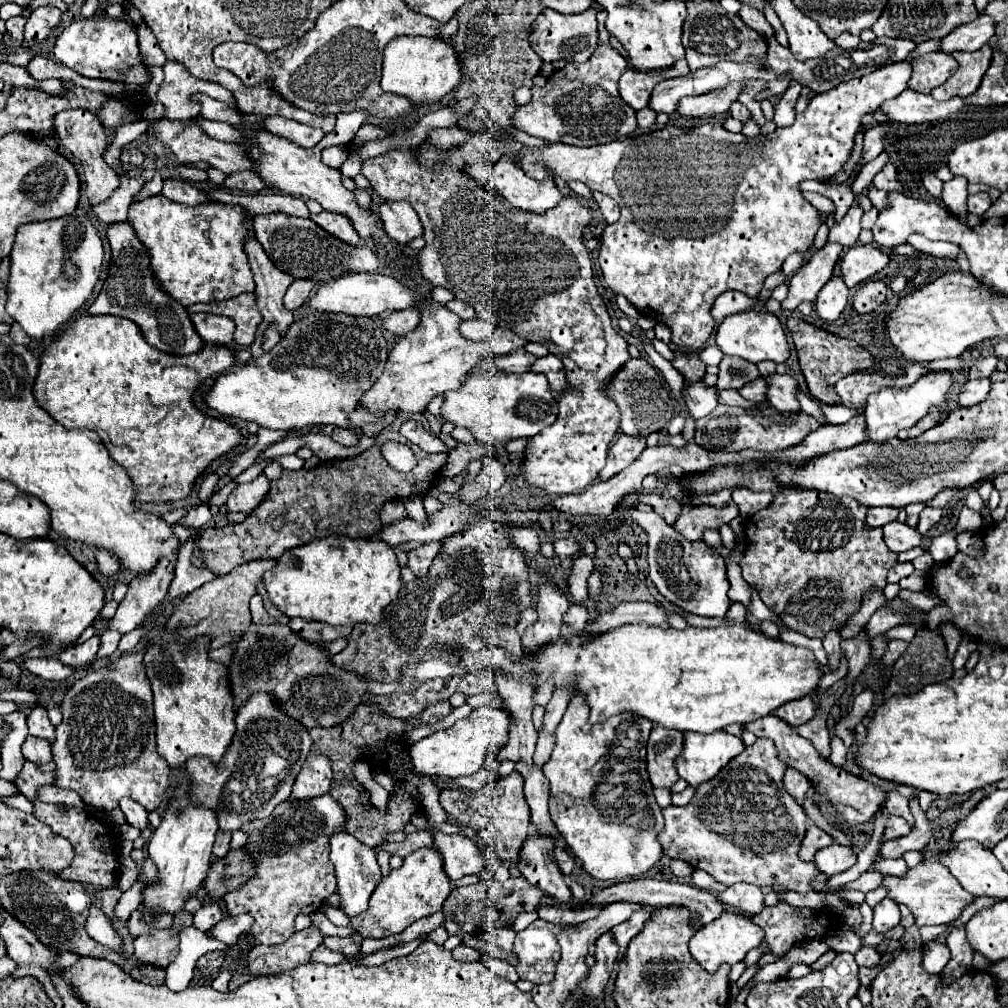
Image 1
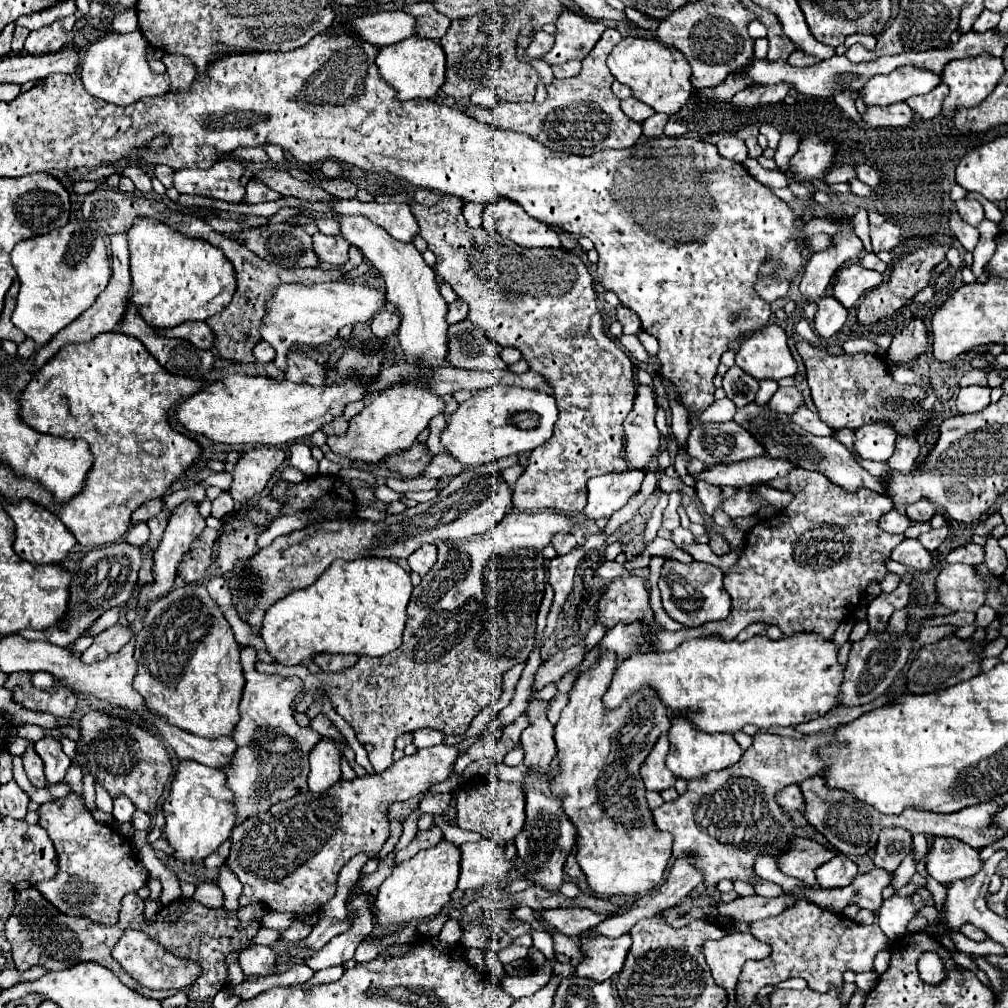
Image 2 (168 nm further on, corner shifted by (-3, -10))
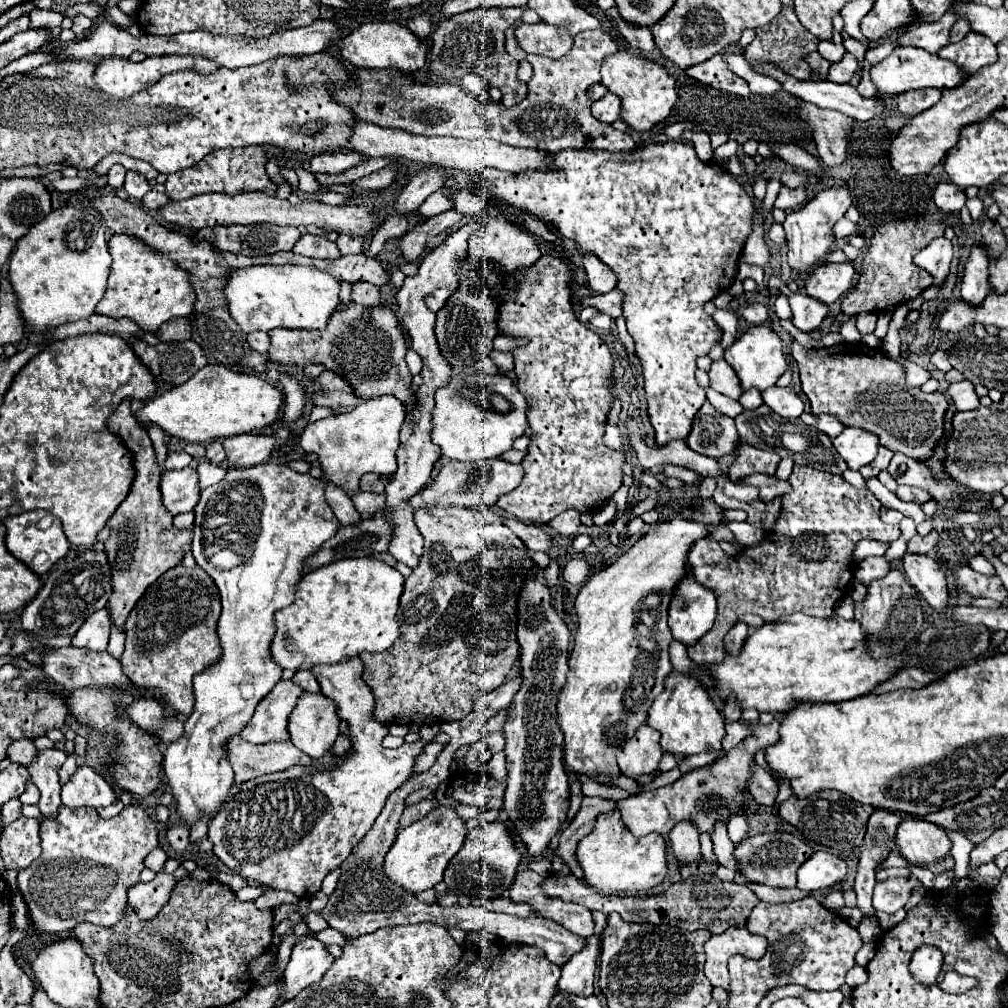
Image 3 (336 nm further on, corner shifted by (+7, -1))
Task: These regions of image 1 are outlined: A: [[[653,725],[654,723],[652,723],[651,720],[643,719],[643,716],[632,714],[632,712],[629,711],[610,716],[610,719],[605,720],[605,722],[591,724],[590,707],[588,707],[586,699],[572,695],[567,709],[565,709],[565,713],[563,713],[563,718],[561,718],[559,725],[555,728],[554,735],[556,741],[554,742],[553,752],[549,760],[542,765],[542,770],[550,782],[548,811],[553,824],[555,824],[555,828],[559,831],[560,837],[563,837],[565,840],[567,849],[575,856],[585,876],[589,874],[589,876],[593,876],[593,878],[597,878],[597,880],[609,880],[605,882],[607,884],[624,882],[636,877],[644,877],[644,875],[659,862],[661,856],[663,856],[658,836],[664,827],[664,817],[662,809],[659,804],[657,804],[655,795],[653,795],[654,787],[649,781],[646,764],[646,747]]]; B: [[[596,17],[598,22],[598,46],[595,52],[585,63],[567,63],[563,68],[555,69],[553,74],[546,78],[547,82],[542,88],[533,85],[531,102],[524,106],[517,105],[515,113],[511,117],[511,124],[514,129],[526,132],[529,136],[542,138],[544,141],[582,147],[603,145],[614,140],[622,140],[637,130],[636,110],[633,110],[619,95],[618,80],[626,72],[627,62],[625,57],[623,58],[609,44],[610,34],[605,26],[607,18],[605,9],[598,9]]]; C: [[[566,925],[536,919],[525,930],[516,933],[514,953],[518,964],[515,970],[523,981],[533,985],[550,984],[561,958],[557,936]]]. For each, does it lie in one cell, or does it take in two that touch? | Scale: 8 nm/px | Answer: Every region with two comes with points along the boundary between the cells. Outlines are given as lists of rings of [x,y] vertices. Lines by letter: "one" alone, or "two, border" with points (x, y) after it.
A: one
B: one
C: one

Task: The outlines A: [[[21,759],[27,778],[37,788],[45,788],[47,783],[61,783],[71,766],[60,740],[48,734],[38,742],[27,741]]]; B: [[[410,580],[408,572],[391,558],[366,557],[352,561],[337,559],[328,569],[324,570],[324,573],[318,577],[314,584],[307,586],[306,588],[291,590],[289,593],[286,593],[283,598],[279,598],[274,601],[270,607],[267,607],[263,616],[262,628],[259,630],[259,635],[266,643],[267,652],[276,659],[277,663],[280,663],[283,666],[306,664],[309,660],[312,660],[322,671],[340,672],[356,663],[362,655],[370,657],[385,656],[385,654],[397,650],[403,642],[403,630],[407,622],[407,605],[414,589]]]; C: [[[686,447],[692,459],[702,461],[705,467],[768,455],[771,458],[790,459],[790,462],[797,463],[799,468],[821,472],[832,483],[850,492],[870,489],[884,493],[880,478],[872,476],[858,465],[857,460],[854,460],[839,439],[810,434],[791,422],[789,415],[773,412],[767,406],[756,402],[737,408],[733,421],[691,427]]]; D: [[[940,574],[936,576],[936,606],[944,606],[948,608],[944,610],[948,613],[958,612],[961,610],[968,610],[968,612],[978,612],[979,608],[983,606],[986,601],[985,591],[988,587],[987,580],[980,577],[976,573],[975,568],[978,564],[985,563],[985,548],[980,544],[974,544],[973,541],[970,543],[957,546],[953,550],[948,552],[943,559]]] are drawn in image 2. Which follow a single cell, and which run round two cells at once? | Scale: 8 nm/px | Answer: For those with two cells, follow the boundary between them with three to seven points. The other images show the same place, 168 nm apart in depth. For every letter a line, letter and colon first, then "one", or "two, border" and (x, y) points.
A: two, border (35, 743), (33, 749), (43, 763), (46, 783)
B: two, border (358, 657), (354, 653), (323, 651), (315, 653), (309, 659)
C: two, border (733, 421), (747, 429), (764, 447), (767, 454)
D: two, border (944, 564), (962, 562), (972, 567)

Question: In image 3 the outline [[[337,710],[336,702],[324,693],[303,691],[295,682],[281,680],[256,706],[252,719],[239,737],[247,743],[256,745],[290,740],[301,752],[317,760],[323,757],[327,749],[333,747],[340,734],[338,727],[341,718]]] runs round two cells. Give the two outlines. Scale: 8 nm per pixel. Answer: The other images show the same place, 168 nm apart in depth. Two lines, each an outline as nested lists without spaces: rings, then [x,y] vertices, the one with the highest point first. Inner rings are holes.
[[[281,680],[256,706],[252,719],[239,737],[256,745],[289,740],[288,716],[302,692],[295,682]]]
[[[303,691],[288,716],[289,740],[311,759],[320,759],[327,749],[333,747],[333,743],[340,734],[338,727],[340,727],[341,718],[337,710],[336,702],[326,697],[324,693]]]

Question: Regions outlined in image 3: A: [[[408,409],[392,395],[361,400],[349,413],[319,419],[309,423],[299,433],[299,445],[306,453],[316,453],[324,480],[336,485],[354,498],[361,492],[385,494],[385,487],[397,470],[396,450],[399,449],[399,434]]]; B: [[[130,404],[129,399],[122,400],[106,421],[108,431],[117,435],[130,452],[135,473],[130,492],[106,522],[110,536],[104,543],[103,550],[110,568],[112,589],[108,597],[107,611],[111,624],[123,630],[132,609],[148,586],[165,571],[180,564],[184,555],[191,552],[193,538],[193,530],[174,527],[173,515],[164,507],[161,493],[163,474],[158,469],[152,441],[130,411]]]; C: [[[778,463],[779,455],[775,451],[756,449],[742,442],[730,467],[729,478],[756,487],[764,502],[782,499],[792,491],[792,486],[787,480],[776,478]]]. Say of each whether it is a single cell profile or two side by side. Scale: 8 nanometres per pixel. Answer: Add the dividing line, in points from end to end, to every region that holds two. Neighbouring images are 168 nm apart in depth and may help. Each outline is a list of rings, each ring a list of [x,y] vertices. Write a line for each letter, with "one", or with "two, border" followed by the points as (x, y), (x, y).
A: two, border (383, 475), (374, 472), (365, 473), (360, 478), (361, 491)
B: one
C: two, border (774, 474), (753, 472), (739, 480)

